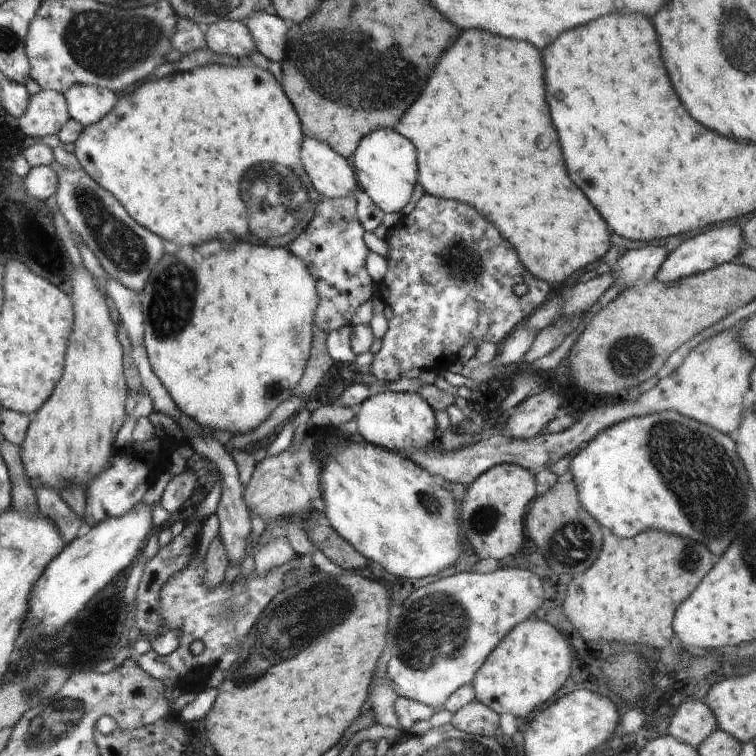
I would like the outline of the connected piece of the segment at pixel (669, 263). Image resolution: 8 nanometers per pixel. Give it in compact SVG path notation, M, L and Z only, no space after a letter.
M724 224L716 226L707 232L684 240L674 251L667 254L666 260L657 272L656 280L672 284L682 278L702 274L702 272L712 270L721 264L735 261L742 247L746 247L746 245L741 226L725 226Z

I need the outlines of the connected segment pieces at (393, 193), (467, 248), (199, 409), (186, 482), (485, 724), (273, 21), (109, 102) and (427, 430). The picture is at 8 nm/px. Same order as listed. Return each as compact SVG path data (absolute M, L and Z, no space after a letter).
M379 128L361 138L350 160L360 190L364 190L382 212L400 212L408 204L418 182L417 152L408 138L394 129Z
M425 193L418 204L414 206L414 210L408 215L400 217L399 221L394 226L387 229L387 232L382 234L384 240L388 242L388 254L385 257L388 264L388 271L380 283L376 284L377 295L382 300L385 306L390 306L394 317L388 321L388 330L384 337L377 343L375 348L374 361L371 365L371 374L378 380L384 380L387 383L390 381L398 381L402 376L417 374L422 371L444 372L449 371L450 367L461 360L459 356L460 350L466 346L470 340L480 340L480 342L494 342L501 344L502 341L511 333L520 321L527 319L536 309L543 306L550 294L550 286L548 281L532 276L520 262L514 246L502 238L502 234L492 226L492 222L488 222L474 206L458 202L457 200L446 200Z
M212 240L200 246L182 246L174 254L164 254L164 260L153 267L140 296L152 371L178 410L198 425L245 434L293 396L312 346L318 294L308 267L280 242L228 244Z
M186 468L182 474L174 476L162 494L159 504L171 515L176 513L179 508L192 496L196 486L198 474Z
M473 701L457 711L450 724L463 733L495 739L499 728L499 715L483 703Z
M272 11L254 12L243 22L252 34L252 42L256 42L258 52L270 61L282 64L286 42L288 42L289 23L279 18Z
M73 85L63 93L69 116L82 127L101 120L117 102L118 94L95 85Z
M385 391L362 402L355 413L357 437L382 449L411 453L436 446L438 431L434 410L418 395Z

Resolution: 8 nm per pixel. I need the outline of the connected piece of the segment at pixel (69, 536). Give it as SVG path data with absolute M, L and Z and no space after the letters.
M34 485L37 506L42 516L46 516L54 522L59 529L62 541L71 544L82 527L84 520L78 517L59 496L59 492L45 485Z

